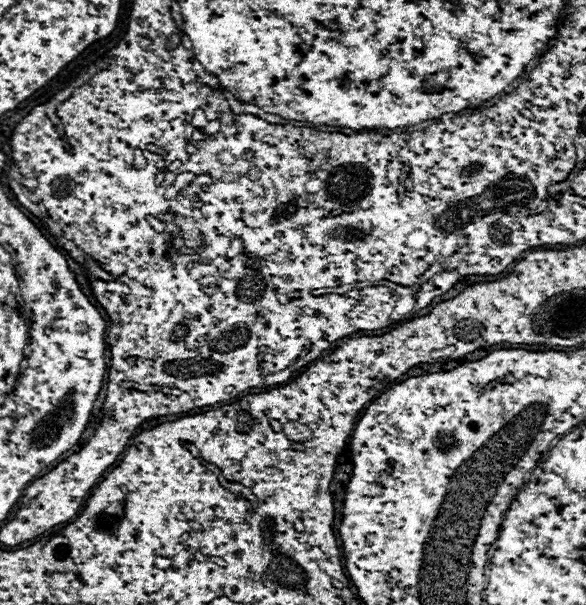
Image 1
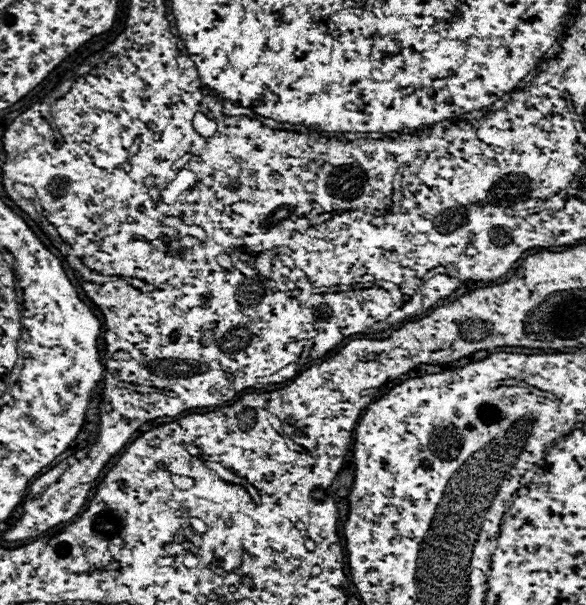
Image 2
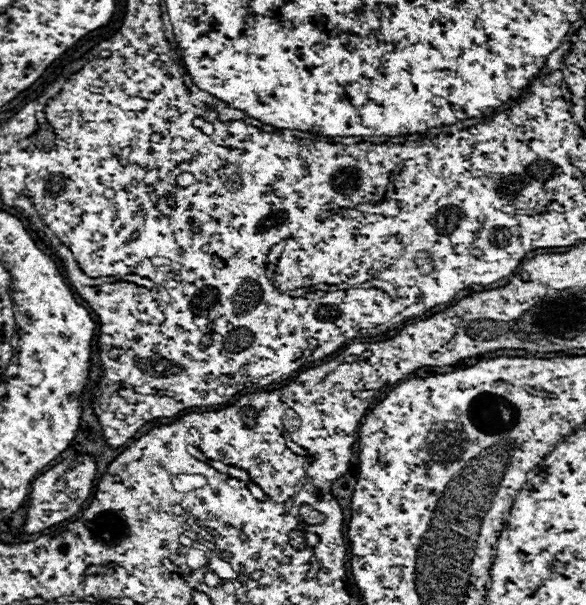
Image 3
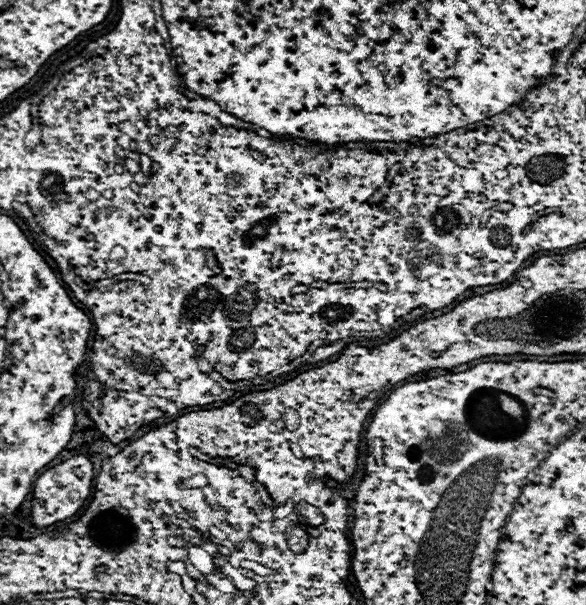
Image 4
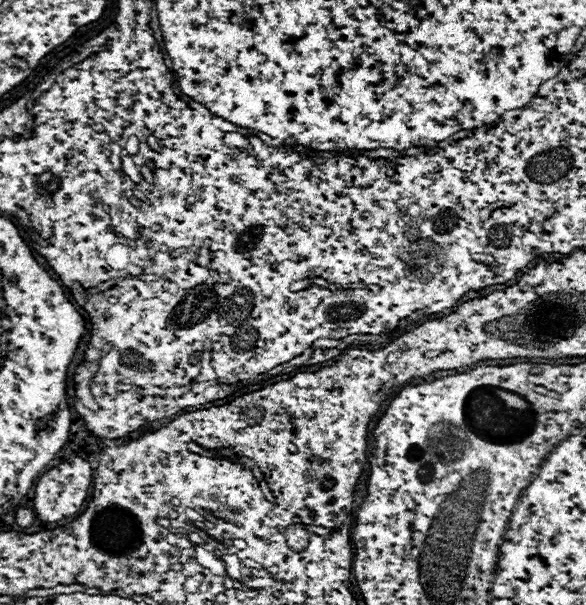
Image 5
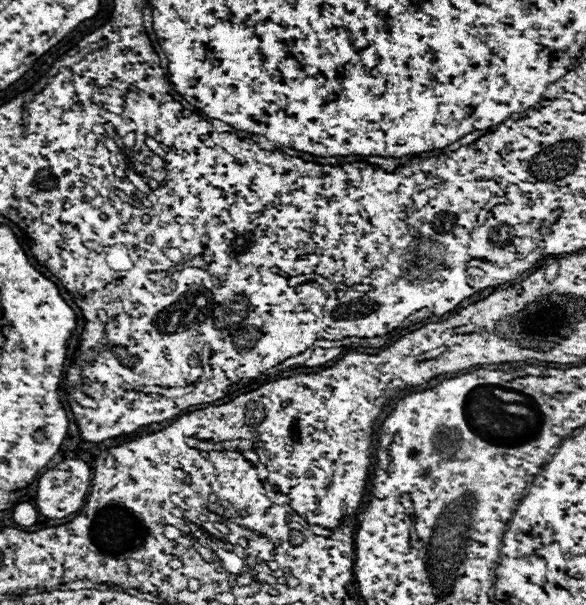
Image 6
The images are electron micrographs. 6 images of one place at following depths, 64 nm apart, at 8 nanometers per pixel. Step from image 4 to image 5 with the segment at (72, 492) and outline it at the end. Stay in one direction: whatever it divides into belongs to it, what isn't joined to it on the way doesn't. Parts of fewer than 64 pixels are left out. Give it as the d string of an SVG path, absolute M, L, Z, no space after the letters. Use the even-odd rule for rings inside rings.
M70 458L62 464L58 464L56 468L48 470L44 476L40 476L36 482L36 496L34 496L36 516L42 518L44 522L56 522L56 520L76 514L82 508L84 500L88 498L90 484L92 484L92 468L86 460Z

